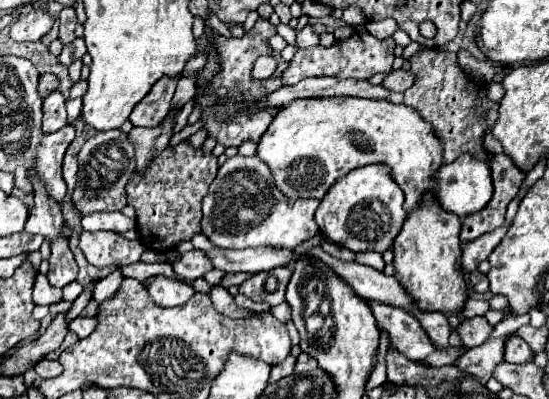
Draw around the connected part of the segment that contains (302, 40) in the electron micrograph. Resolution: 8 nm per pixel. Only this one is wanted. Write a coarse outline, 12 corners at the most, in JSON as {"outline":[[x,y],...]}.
{"outline":[[308,24],[296,32],[298,48],[318,44],[318,34]]}

